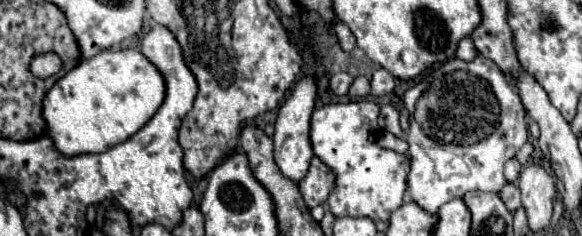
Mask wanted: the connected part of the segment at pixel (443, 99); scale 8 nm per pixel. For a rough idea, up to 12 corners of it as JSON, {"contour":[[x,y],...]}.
{"contour":[[451,58],[403,96],[427,212],[499,192],[527,142],[495,62]]}

